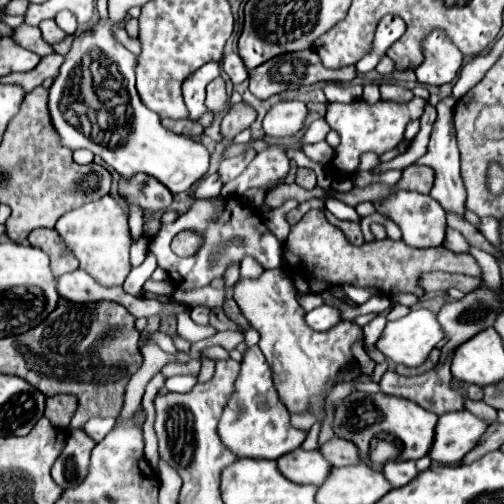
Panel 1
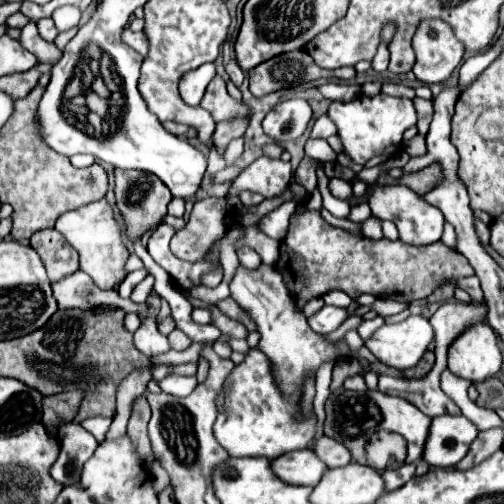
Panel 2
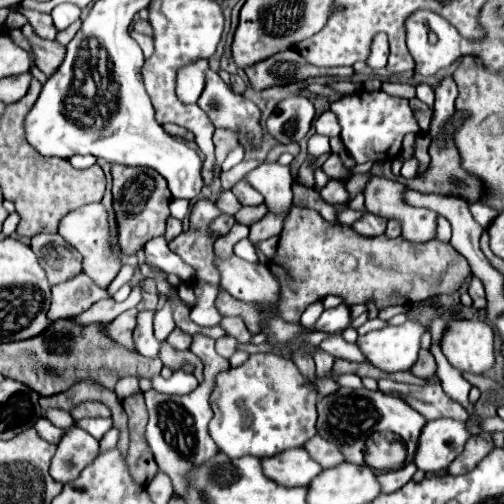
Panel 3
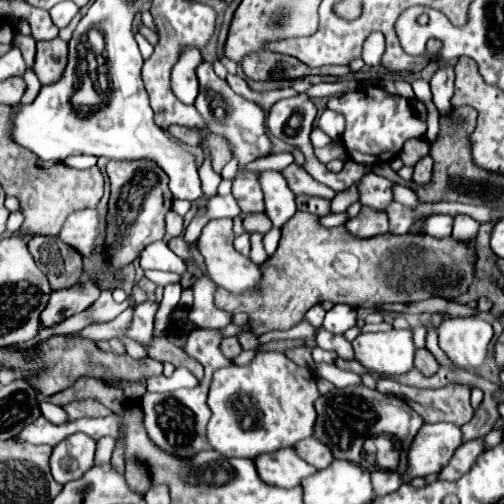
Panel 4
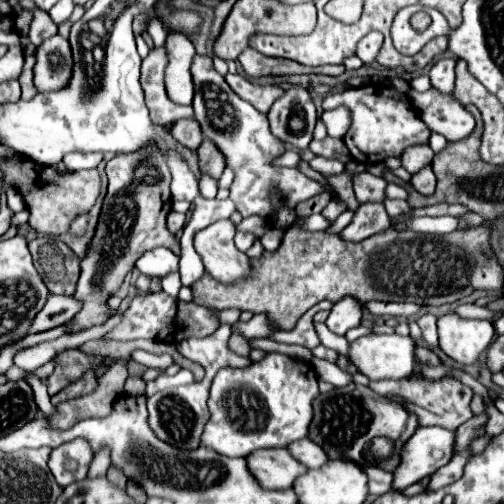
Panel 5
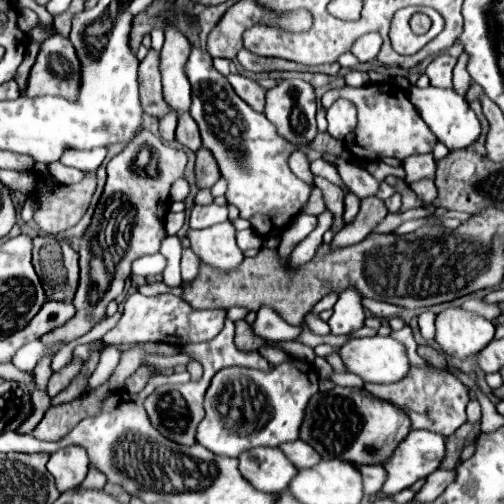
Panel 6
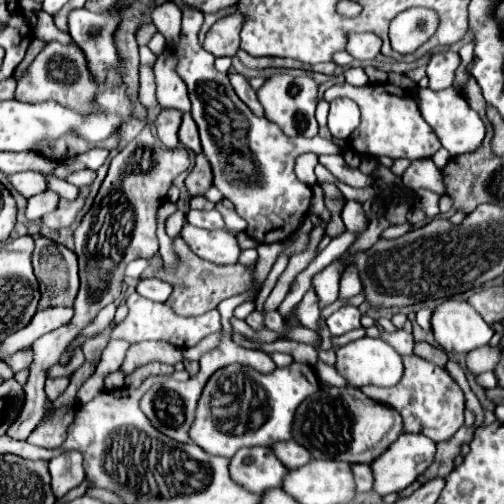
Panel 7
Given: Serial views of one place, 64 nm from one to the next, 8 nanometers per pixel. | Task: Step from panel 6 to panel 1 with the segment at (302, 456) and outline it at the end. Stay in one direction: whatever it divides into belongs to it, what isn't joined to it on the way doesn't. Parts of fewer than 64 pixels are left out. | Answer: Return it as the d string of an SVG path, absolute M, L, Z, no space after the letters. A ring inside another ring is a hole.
M332 438L326 444L322 444L318 450L324 454L324 458L334 468L350 466L350 464L360 464L362 462L358 446L354 442L350 442L350 440L344 440L344 438Z

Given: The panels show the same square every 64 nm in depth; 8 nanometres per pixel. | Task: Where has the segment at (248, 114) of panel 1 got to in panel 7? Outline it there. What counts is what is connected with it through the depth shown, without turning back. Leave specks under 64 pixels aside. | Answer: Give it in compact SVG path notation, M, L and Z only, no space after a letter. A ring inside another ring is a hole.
M202 152L196 154L196 164L194 164L190 176L186 178L186 188L188 188L190 196L204 194L212 186L212 180L214 180L214 174L212 174L212 166L210 166L208 158Z

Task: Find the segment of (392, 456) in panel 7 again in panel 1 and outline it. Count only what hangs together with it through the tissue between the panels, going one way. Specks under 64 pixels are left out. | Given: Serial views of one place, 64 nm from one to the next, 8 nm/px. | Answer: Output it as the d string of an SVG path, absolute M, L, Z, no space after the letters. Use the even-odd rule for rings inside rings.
M470 410L442 414L436 426L434 448L428 454L440 464L460 462L484 436L488 424Z

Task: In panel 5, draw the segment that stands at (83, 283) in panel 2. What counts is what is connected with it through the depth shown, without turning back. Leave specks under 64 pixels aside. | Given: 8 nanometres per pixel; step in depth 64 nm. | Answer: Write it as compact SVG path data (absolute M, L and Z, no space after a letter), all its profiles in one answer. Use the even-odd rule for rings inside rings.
M52 294L48 298L46 306L38 312L38 316L32 324L32 332L28 332L28 334L44 332L44 330L60 326L60 324L72 320L80 312L80 308L82 308L82 304L74 296L54 296Z

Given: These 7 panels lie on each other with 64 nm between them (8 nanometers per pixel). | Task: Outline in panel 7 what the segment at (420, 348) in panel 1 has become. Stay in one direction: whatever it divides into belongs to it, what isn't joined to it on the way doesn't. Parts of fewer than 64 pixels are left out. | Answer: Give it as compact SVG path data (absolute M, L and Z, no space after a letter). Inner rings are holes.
M364 336L358 338L342 348L336 350L336 370L348 380L350 386L362 388L366 384L374 384L374 386L392 386L396 384L402 374L404 374L404 364L402 364L402 356L382 338L371 338Z

